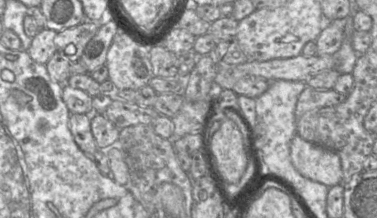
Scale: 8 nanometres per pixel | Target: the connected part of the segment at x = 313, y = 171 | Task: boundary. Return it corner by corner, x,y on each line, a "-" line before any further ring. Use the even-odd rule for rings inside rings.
295,134
290,143
290,158
295,169
310,180
327,187
343,182
339,155
304,140
298,134

